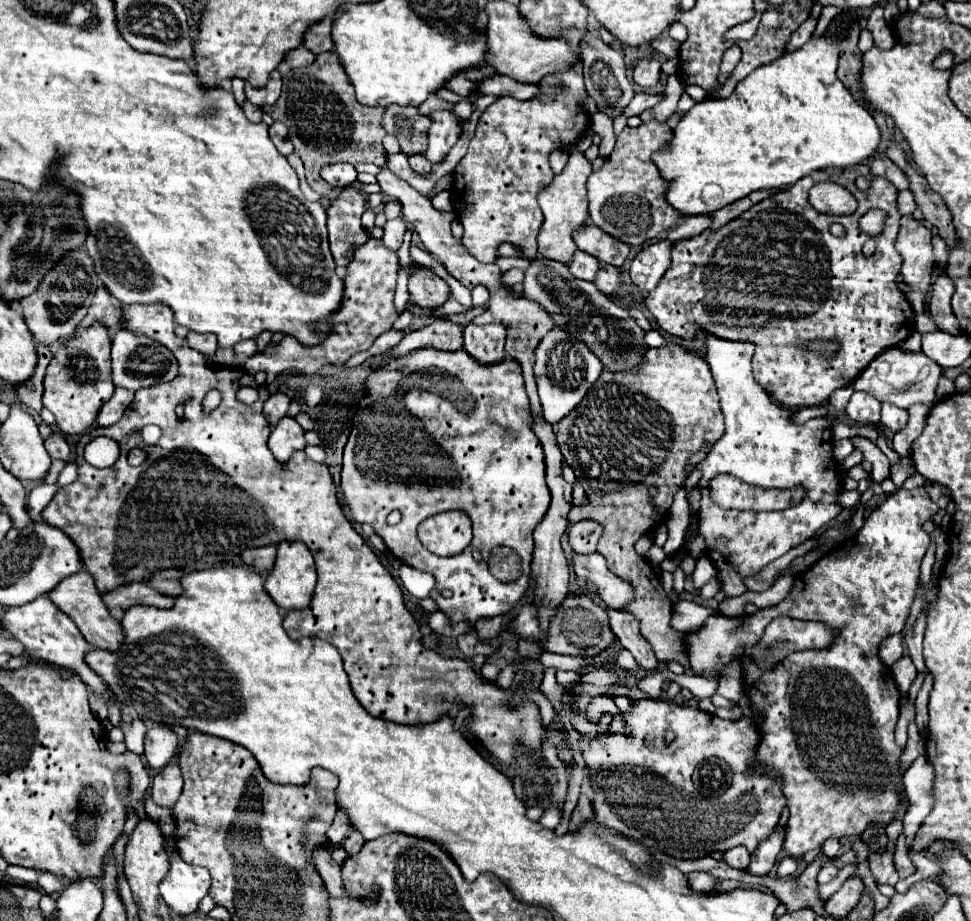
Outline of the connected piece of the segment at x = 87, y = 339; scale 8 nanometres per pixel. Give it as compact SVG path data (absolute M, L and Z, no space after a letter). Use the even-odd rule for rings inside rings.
M101 323L91 325L79 333L65 347L59 347L45 373L43 405L55 415L59 429L65 435L83 433L93 425L99 409L109 401L115 387L111 381L111 337L109 329Z

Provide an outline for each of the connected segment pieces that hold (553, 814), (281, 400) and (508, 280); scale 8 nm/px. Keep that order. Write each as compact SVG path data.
M549 809L545 811L545 815L539 819L539 823L545 827L545 829L555 829L561 821L561 815L555 811L555 809Z
M273 393L265 405L263 405L263 415L267 417L267 421L271 425L277 425L281 417L287 415L289 411L289 405L291 405L291 397L285 395L285 393Z
M513 268L508 272L502 274L502 282L508 285L514 285L516 283L523 282L525 271L519 268Z

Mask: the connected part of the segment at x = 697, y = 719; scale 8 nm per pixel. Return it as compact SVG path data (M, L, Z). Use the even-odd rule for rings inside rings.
M663 699L635 701L635 709L623 717L629 723L629 733L607 731L603 739L579 743L587 767L593 769L593 809L599 823L641 843L649 851L661 851L677 859L697 859L737 845L745 845L751 853L777 829L785 807L781 781L773 775L749 773L747 769L759 743L751 719L725 721ZM667 731L675 733L669 745L665 743ZM707 757L725 759L733 769L733 783L725 795L713 799L713 805L697 805L699 791L691 783L691 773ZM741 797L749 797L757 805L733 805Z

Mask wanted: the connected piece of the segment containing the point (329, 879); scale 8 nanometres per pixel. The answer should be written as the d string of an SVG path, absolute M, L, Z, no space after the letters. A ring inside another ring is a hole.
M323 847L313 857L315 857L315 867L317 867L321 879L325 881L325 887L327 887L329 895L335 897L335 899L349 899L347 889L345 889L345 885L341 881L341 865L337 865L331 859L329 849Z

